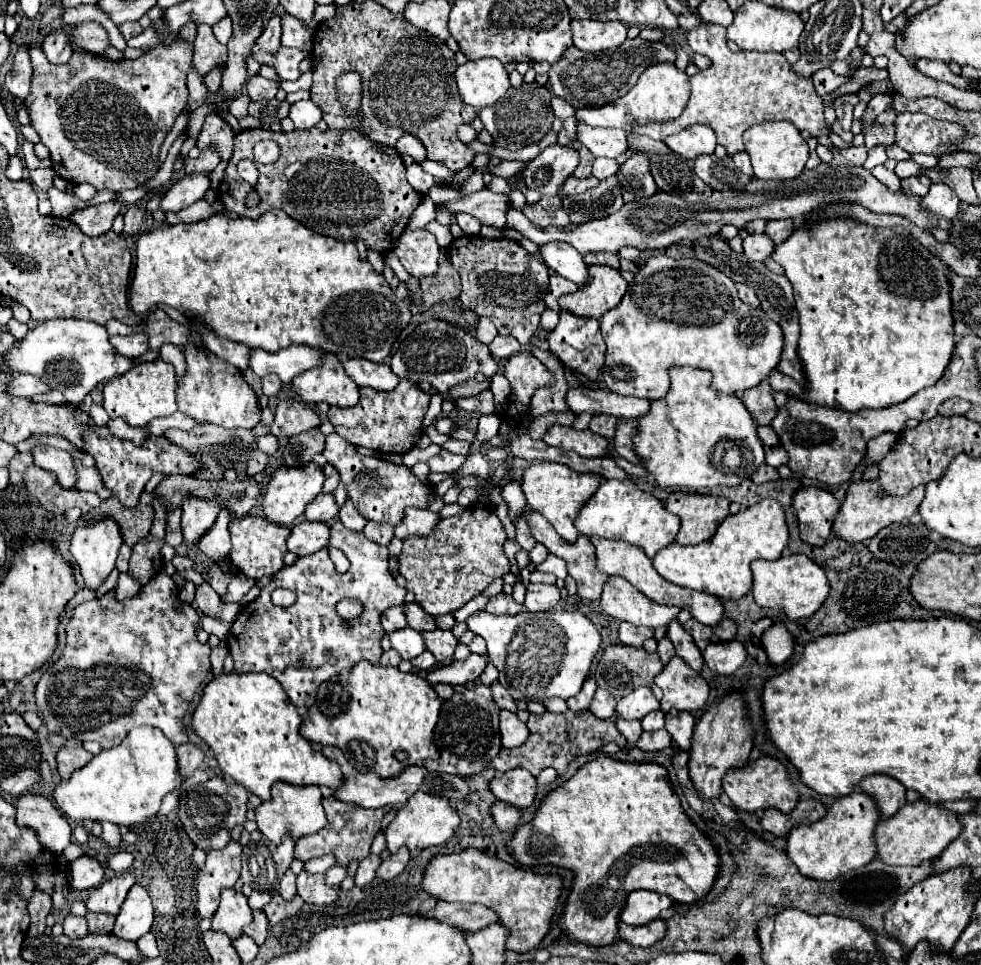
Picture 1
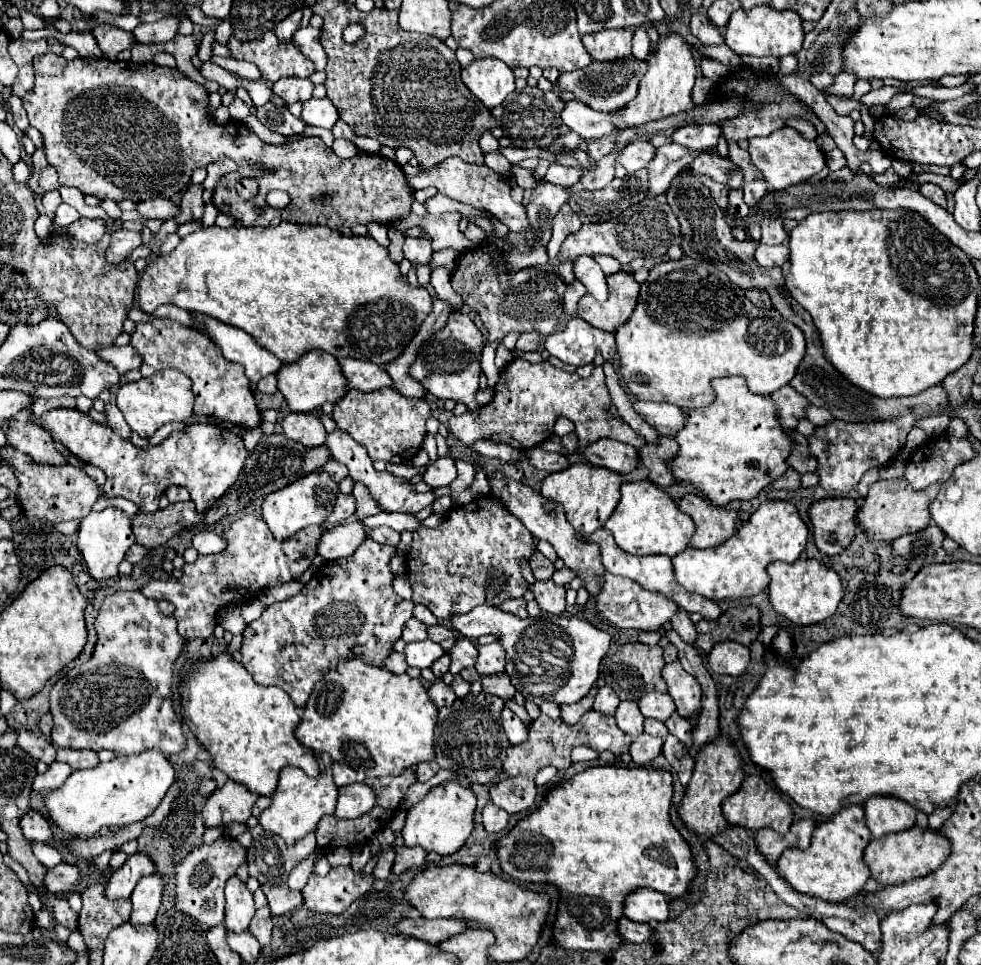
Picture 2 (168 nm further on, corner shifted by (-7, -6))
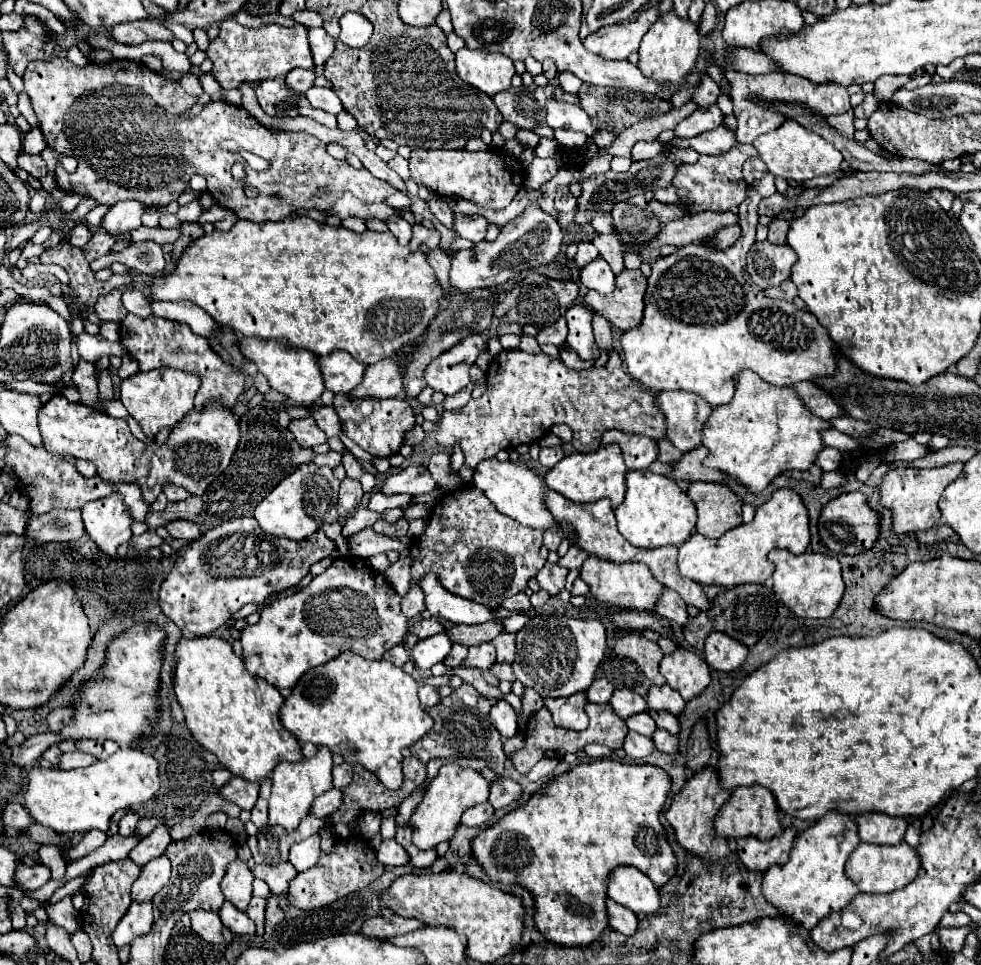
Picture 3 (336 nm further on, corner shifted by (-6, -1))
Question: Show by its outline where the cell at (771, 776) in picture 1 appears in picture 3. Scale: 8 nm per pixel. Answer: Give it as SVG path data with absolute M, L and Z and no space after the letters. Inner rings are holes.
M741 786L731 792L731 798L721 806L715 816L715 832L719 838L743 838L743 836L757 836L759 840L769 840L777 832L781 832L779 810L775 804L773 794L769 794L763 786Z

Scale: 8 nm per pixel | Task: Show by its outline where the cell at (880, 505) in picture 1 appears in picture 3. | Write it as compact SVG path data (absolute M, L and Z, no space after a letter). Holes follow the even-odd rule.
M953 462L941 468L893 468L881 482L881 504L893 512L893 532L907 534L929 530L939 524L939 498L943 490L963 472L963 462Z

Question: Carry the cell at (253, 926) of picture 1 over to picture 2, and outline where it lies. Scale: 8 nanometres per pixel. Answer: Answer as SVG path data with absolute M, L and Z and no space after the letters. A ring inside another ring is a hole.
M268 907L256 909L256 915L250 923L250 933L260 941L260 945L268 945L270 943L270 935L272 935L272 915Z

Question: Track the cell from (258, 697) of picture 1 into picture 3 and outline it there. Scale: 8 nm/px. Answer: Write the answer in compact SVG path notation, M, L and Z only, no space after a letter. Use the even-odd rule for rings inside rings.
M217 636L181 638L177 644L177 666L173 672L173 686L177 702L181 704L185 716L185 724L193 738L211 754L215 754L217 760L235 776L261 782L273 772L279 762L299 762L303 758L299 742L279 722L279 708L283 696L277 688L273 688L273 684L249 674L243 666L243 660L233 654L233 648L227 640Z

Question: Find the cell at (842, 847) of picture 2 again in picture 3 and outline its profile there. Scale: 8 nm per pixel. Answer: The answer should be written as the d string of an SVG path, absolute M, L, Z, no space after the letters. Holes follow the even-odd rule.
M825 814L811 828L797 834L787 864L771 866L763 874L763 898L777 908L781 918L811 930L821 918L843 910L859 894L857 886L845 876L845 862L859 842L857 822L849 814Z

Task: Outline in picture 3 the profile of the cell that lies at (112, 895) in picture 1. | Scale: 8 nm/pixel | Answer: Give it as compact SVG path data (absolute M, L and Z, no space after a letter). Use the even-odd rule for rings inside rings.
M157 826L149 836L145 836L129 854L129 858L133 862L137 862L139 866L145 866L149 860L153 860L155 856L161 856L165 852L165 848L171 842L171 834L169 834L169 826Z

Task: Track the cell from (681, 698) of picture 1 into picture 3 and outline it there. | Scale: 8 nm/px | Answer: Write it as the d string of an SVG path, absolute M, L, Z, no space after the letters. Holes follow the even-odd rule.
M675 648L671 654L663 656L659 668L667 684L679 690L685 700L699 696L711 682L707 662L689 648Z

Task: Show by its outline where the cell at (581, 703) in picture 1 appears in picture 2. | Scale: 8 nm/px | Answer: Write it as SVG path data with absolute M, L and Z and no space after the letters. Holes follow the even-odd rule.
M592 687L592 689L590 689L590 693L588 693L586 697L582 697L582 701L572 703L572 705L560 705L562 719L564 719L568 725L578 723L578 719L580 719L588 709L592 709L592 701L594 701L596 693L598 693L598 689L596 689L596 687Z

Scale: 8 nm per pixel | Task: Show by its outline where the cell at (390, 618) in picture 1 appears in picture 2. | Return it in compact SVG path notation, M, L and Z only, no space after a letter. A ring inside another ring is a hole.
M408 619L406 621L406 625L404 625L404 631L402 631L402 639L406 641L406 643L410 643L410 641L422 641L422 639L426 639L428 637L428 633L426 633L426 625L424 623L420 623L418 619Z

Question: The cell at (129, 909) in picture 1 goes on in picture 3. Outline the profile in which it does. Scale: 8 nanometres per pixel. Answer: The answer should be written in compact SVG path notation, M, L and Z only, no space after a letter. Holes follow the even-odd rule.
M165 854L157 856L155 860L147 862L141 870L141 876L131 888L131 898L137 902L147 902L153 900L153 896L165 886L171 874L171 864Z

